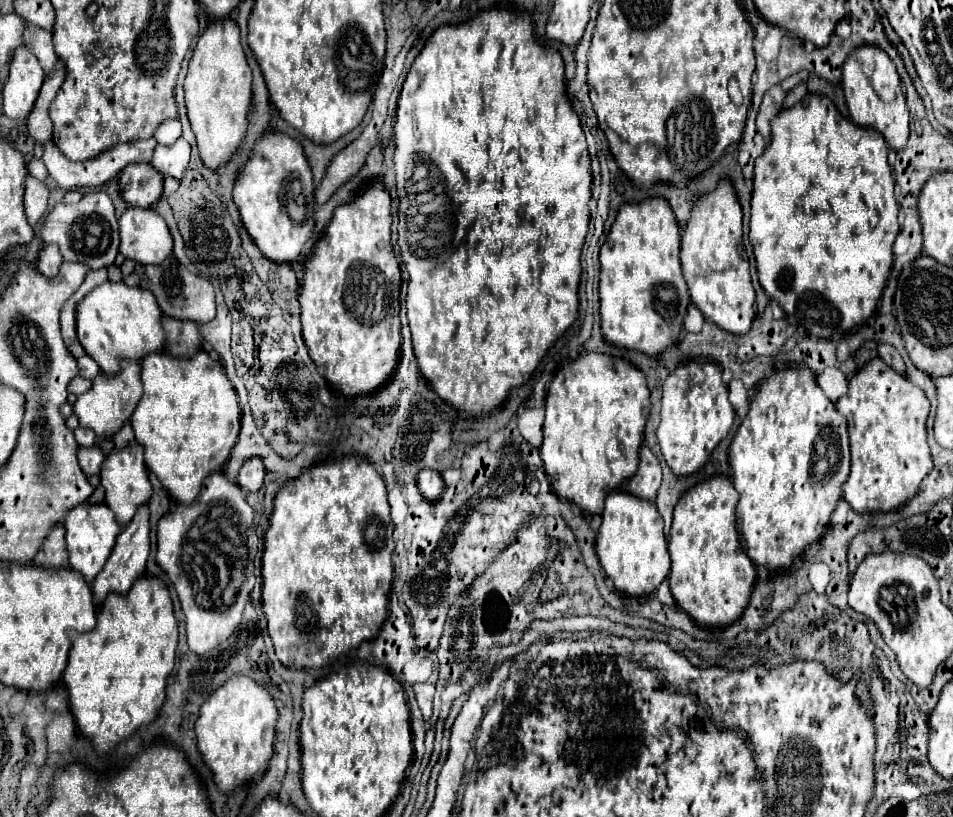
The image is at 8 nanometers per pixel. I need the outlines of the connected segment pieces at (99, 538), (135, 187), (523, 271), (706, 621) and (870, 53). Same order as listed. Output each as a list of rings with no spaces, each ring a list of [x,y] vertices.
[[[84,502],[66,512],[64,528],[66,528],[66,550],[68,550],[70,568],[80,572],[86,582],[92,582],[96,578],[96,574],[104,568],[104,564],[116,544],[116,538],[122,532],[120,524],[116,524],[112,510],[104,502],[98,502],[98,504]]]
[[[134,162],[120,172],[118,184],[120,194],[126,200],[126,204],[140,206],[140,208],[152,208],[160,196],[162,196],[162,174],[146,162]]]
[[[490,8],[478,12],[462,24],[442,24],[428,38],[422,52],[412,62],[392,124],[394,138],[394,178],[398,194],[398,244],[400,256],[408,268],[408,322],[412,332],[412,346],[422,376],[432,384],[448,404],[468,414],[484,414],[498,408],[510,388],[520,386],[532,376],[546,350],[566,332],[578,318],[578,282],[580,282],[580,250],[588,232],[590,220],[590,156],[580,120],[572,110],[564,82],[564,60],[556,48],[546,48],[536,40],[534,22],[526,12],[508,8]]]
[[[712,476],[680,496],[674,508],[674,520],[668,536],[672,558],[670,590],[676,604],[696,620],[698,626],[728,626],[748,604],[756,582],[756,566],[744,554],[736,530],[736,490],[726,476]]]
[[[864,44],[864,48],[856,48],[856,52],[852,52],[848,60],[844,60],[840,86],[844,90],[850,118],[856,124],[878,130],[894,150],[906,146],[910,122],[906,96],[900,88],[900,76],[886,52],[880,52],[880,48],[868,48],[868,44]]]

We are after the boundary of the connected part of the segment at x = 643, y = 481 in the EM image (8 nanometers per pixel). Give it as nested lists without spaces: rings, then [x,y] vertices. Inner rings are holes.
[[[640,446],[638,460],[640,460],[638,462],[638,470],[628,480],[628,492],[638,496],[638,498],[654,500],[656,498],[656,490],[658,490],[658,486],[662,482],[660,460],[654,456],[654,452],[648,446]]]

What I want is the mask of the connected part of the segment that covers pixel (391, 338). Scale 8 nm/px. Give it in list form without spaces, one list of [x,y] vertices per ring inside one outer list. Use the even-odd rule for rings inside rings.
[[[372,182],[366,190],[362,190],[352,202],[348,204],[342,204],[334,210],[332,214],[332,220],[324,232],[324,236],[316,242],[314,246],[314,252],[312,256],[304,262],[304,278],[302,278],[302,286],[300,286],[300,306],[302,306],[302,336],[304,336],[304,342],[310,350],[310,358],[312,362],[316,364],[318,368],[318,374],[324,376],[332,386],[340,388],[346,396],[356,396],[356,394],[368,394],[368,392],[374,392],[378,390],[380,386],[384,386],[396,364],[398,364],[398,352],[400,352],[400,342],[402,342],[402,336],[400,336],[400,318],[398,318],[398,312],[400,312],[400,268],[398,268],[398,262],[394,258],[394,250],[392,250],[392,244],[390,244],[390,226],[392,226],[392,216],[390,216],[390,194],[386,190],[386,186],[382,182]]]

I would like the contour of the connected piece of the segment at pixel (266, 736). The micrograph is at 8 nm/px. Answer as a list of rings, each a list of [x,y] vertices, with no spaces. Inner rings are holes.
[[[236,674],[228,684],[220,686],[202,704],[196,720],[198,750],[204,762],[212,768],[214,780],[224,794],[234,792],[240,784],[248,782],[254,774],[268,768],[268,760],[274,754],[274,728],[278,722],[278,710],[274,698],[256,680]]]

